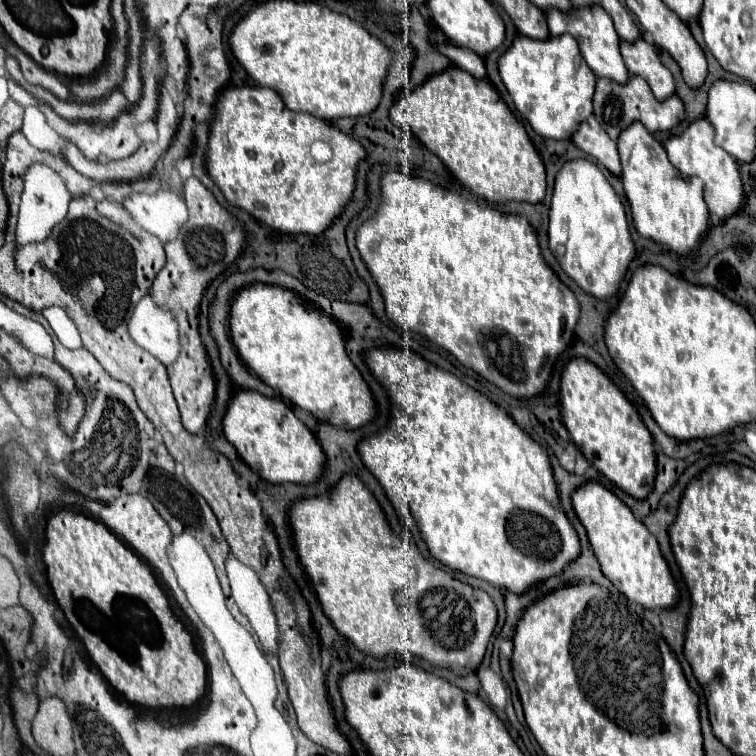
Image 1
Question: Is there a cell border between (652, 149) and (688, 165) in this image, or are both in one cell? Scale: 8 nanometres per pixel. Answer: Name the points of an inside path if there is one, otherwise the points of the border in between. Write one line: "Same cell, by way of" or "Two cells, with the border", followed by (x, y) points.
Two cells, with the border (663, 144), (670, 162), (680, 171), (683, 177), (698, 177), (703, 180), (703, 195), (709, 215), (711, 215), (713, 220)

